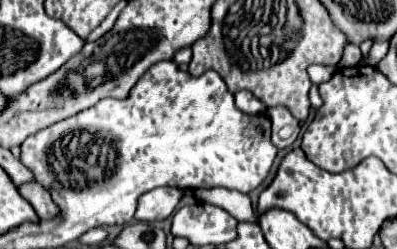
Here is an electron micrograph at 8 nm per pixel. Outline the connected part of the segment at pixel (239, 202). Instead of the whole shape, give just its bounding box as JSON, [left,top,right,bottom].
[195,189,257,221]

